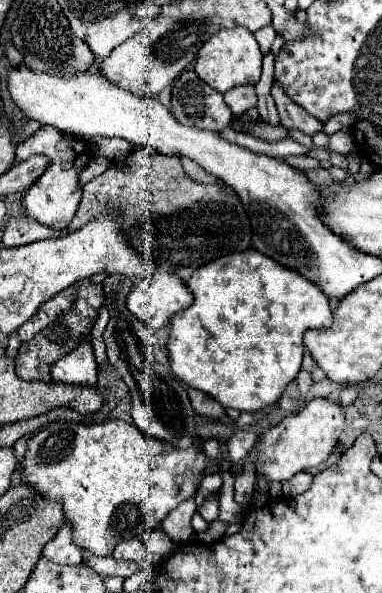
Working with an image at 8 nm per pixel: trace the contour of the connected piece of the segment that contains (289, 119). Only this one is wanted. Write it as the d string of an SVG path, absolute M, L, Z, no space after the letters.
M273 85L271 95L275 97L277 111L279 111L279 117L281 117L281 125L283 127L287 127L287 129L299 129L299 131L303 131L309 137L313 137L315 133L323 131L323 123L319 119L311 117L299 105L295 105L277 85Z

